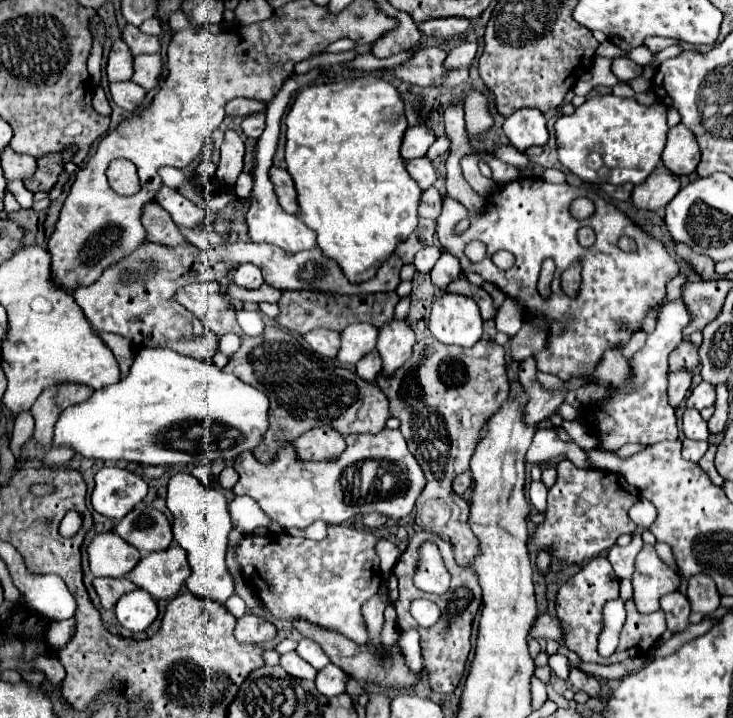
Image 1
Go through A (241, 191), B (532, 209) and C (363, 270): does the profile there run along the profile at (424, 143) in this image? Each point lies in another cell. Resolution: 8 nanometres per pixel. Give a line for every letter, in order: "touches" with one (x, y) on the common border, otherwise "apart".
A: apart
B: apart
C: touches (400, 145)

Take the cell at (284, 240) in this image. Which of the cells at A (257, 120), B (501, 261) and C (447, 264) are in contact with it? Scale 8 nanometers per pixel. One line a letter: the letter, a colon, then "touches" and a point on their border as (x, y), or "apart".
A: touches (265, 125)
B: apart
C: apart

